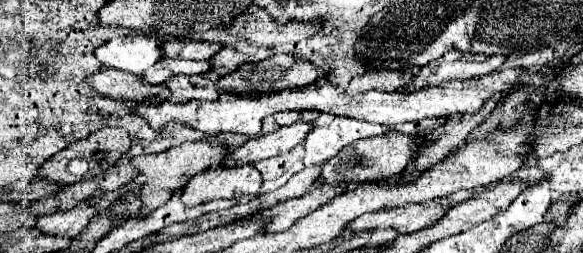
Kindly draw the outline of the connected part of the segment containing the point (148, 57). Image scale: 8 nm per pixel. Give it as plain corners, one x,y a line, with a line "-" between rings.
119,36
95,48
97,60
105,68
115,68
129,74
141,74
161,58
159,42
147,36

